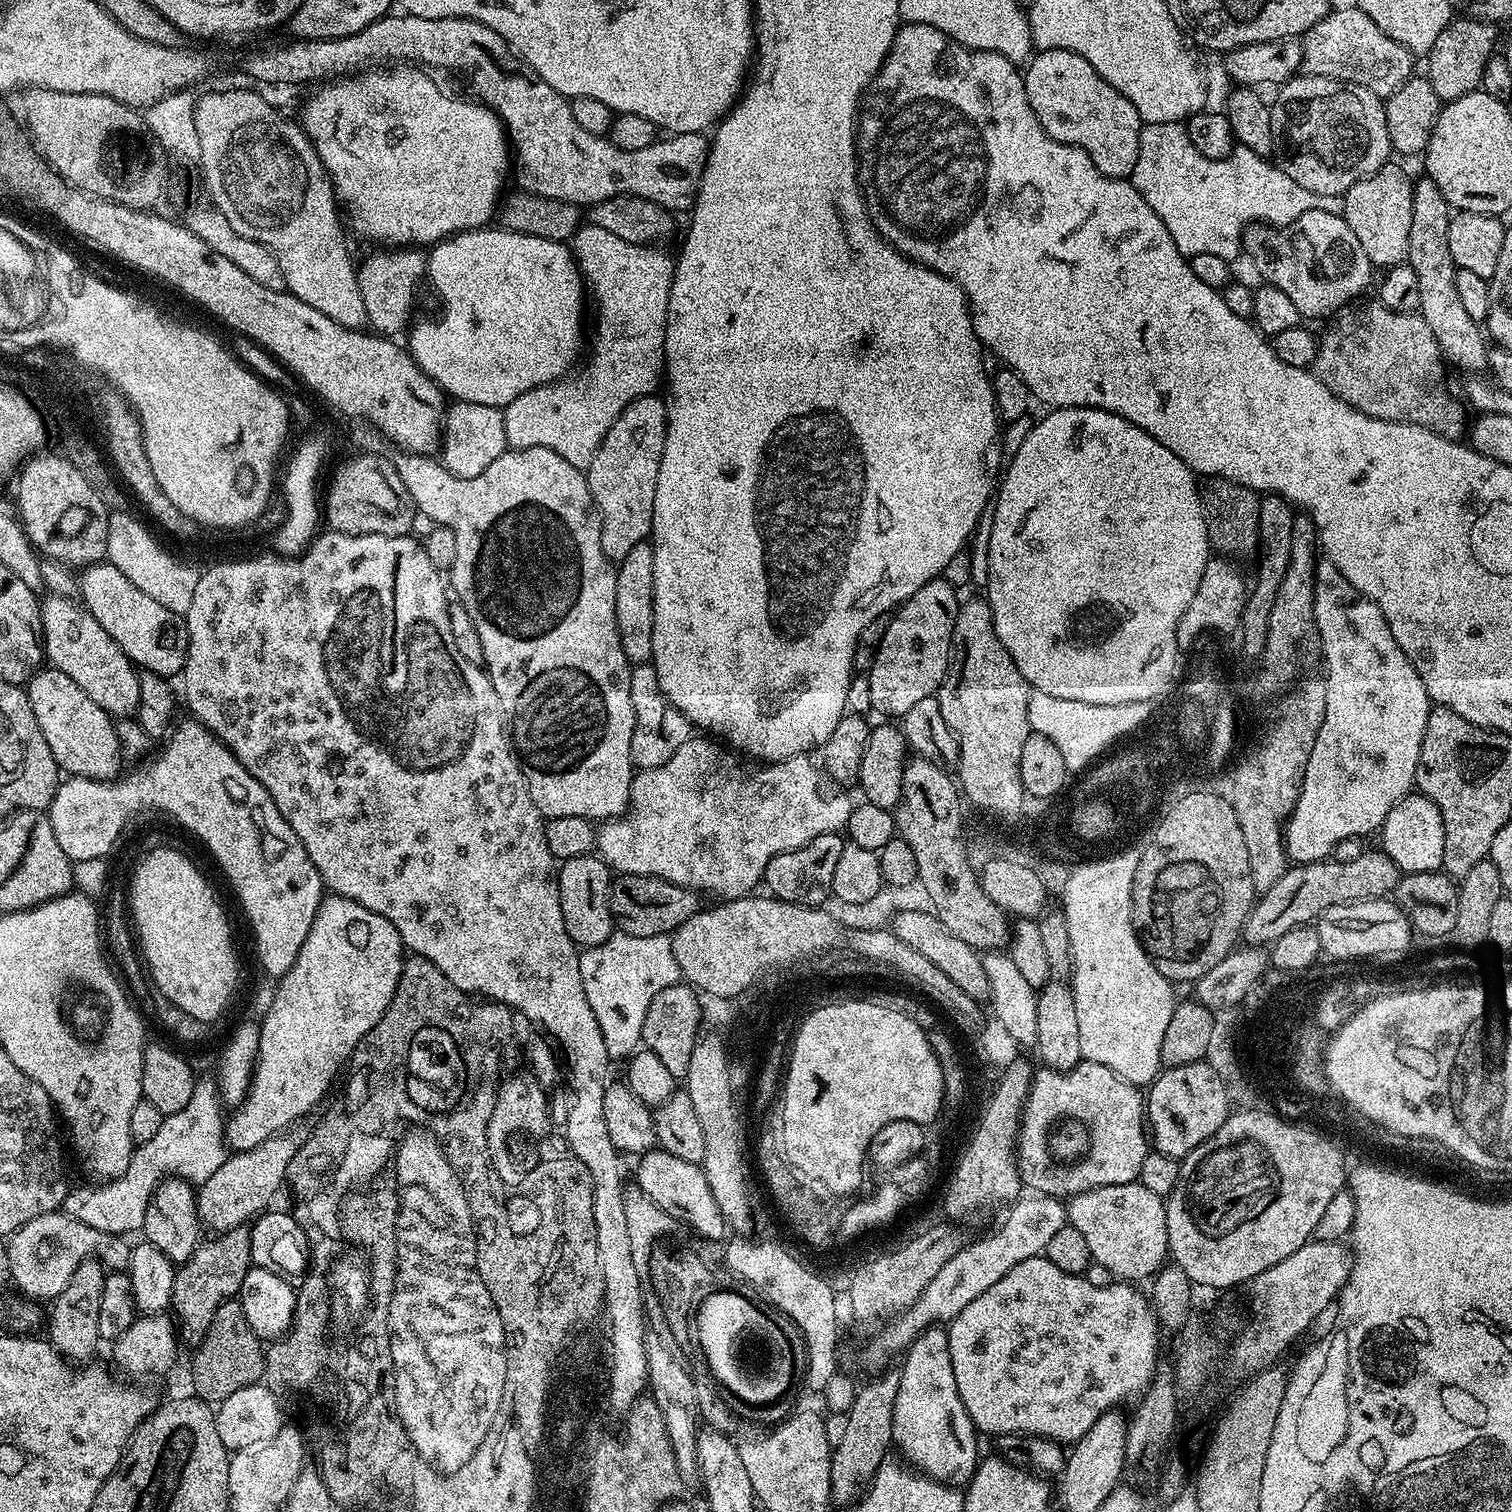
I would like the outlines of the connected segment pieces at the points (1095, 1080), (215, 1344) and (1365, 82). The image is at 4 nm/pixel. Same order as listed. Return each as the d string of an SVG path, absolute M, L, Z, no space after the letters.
M1084 1060L1077 1068L1072 1068L1069 1072L1059 1072L1053 1068L1041 1067L1035 1073L1032 1086L1028 1089L1028 1100L1024 1103L1024 1115L1020 1118L1020 1134L1014 1149L1016 1153L1016 1169L1020 1172L1020 1178L1025 1189L1041 1196L1071 1198L1076 1193L1085 1192L1091 1188L1130 1184L1139 1177L1142 1158L1146 1158L1149 1150L1150 1140L1146 1135L1146 1100L1137 1085L1127 1084L1125 1080L1114 1074L1114 1070L1089 1060Z
M239 1299L226 1301L222 1306L218 1306L210 1322L210 1330L206 1330L202 1342L195 1349L191 1391L199 1399L207 1400L209 1404L216 1406L221 1400L230 1398L234 1390L242 1390L251 1384L261 1383L265 1351L265 1345L260 1337L254 1334L252 1327L246 1322L246 1314L242 1314Z
M1337 7L1329 11L1302 37L1304 57L1300 72L1305 76L1325 76L1331 80L1352 80L1358 86L1366 86L1381 98L1387 98L1414 75L1414 57L1394 38L1386 38L1366 13L1358 7Z

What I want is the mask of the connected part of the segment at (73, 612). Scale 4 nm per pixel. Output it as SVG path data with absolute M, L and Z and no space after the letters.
M49 595L47 599L48 601L45 599L40 605L40 631L44 637L44 654L47 663L53 668L62 670L66 678L71 678L92 701L98 702L98 706L102 706L102 710L106 710L109 716L135 717L140 672L132 659L120 649L118 642L114 642L114 638L110 638L110 634L106 634L106 630L102 630L102 626L98 626L98 622L87 608L64 596Z

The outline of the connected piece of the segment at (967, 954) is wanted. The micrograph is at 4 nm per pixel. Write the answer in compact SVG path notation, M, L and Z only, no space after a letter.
M902 911L893 919L892 931L906 942L906 946L918 950L918 954L922 954L922 958L926 958L929 964L938 966L938 970L942 970L942 974L946 974L946 978L950 978L950 982L954 982L954 986L958 986L958 990L962 990L970 998L984 1002L991 997L992 984L986 978L981 953L954 936L934 913Z

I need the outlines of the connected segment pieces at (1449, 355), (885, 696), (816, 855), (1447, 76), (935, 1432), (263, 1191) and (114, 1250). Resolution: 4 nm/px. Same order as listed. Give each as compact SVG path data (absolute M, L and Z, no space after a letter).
M1422 176L1413 183L1414 209L1410 222L1410 237L1407 243L1407 263L1418 275L1418 287L1421 290L1419 298L1419 313L1433 331L1435 340L1439 342L1444 358L1468 372L1478 374L1488 368L1489 345L1486 346L1486 336L1479 321L1472 319L1467 313L1458 288L1454 283L1456 264L1450 255L1449 222L1451 209L1445 202L1445 196L1438 190L1437 184L1427 176Z
M937 578L895 609L872 660L872 667L866 672L872 706L877 713L880 711L884 715L881 717L902 718L906 710L911 710L920 699L939 693L952 654L952 621L961 606L956 594L955 587L943 578Z
M831 832L814 838L806 846L783 852L769 862L764 871L763 883L773 897L802 907L819 908L832 896L834 866L838 866L838 854L846 843L843 835Z
M1453 19L1452 23L1446 26L1446 30L1438 34L1438 39L1435 40L1426 57L1428 81L1430 86L1434 86L1434 94L1438 94L1442 102L1457 100L1477 91L1480 88L1480 79L1486 62L1498 48L1497 25L1489 24L1487 20L1467 19Z
M933 1326L924 1332L917 1332L902 1359L904 1368L899 1369L900 1385L898 1398L894 1402L893 1445L897 1449L900 1447L899 1455L909 1465L932 1479L953 1486L967 1485L978 1463L978 1433L972 1425L970 1414L966 1414L966 1406L962 1406L958 1382L954 1382L947 1331L943 1327Z
M293 1126L245 1152L233 1151L222 1166L218 1166L218 1171L199 1185L196 1212L205 1229L213 1228L211 1231L216 1234L228 1232L231 1228L247 1225L271 1205L268 1203L275 1198L280 1184L282 1188L285 1183L294 1154L300 1152L300 1147L308 1139L309 1129L300 1127L304 1126Z
M62 1210L47 1212L38 1218L30 1218L17 1232L7 1237L8 1253L10 1254L10 1274L12 1275L11 1283L17 1284L19 1291L27 1299L37 1302L51 1302L56 1299L62 1290L70 1282L74 1270L86 1258L95 1258L104 1265L105 1269L113 1272L127 1272L132 1257L133 1245L127 1244L124 1236L112 1236L102 1230L94 1230L94 1226L86 1226L66 1215Z

